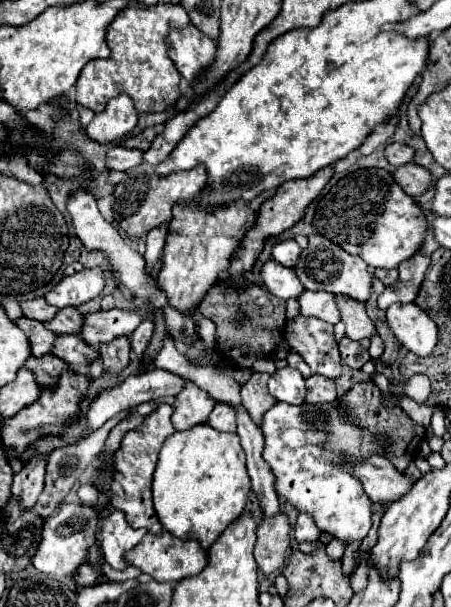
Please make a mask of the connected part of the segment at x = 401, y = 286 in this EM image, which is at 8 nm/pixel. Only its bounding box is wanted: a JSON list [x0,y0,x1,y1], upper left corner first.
[378,251,431,310]

